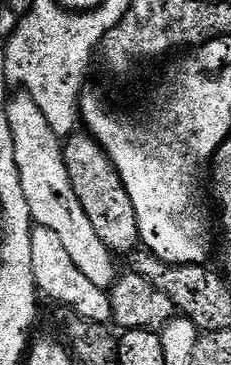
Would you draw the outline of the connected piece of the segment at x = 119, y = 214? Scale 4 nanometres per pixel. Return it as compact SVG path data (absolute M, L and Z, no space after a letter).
M74 131L64 141L63 162L67 166L67 174L71 174L71 186L75 186L75 194L103 246L107 246L114 254L138 251L141 244L139 218L135 218L135 206L131 202L131 194L127 194L127 186L123 186L123 178L119 178L119 170L115 170L103 146L99 146L97 139L90 136L88 131Z

